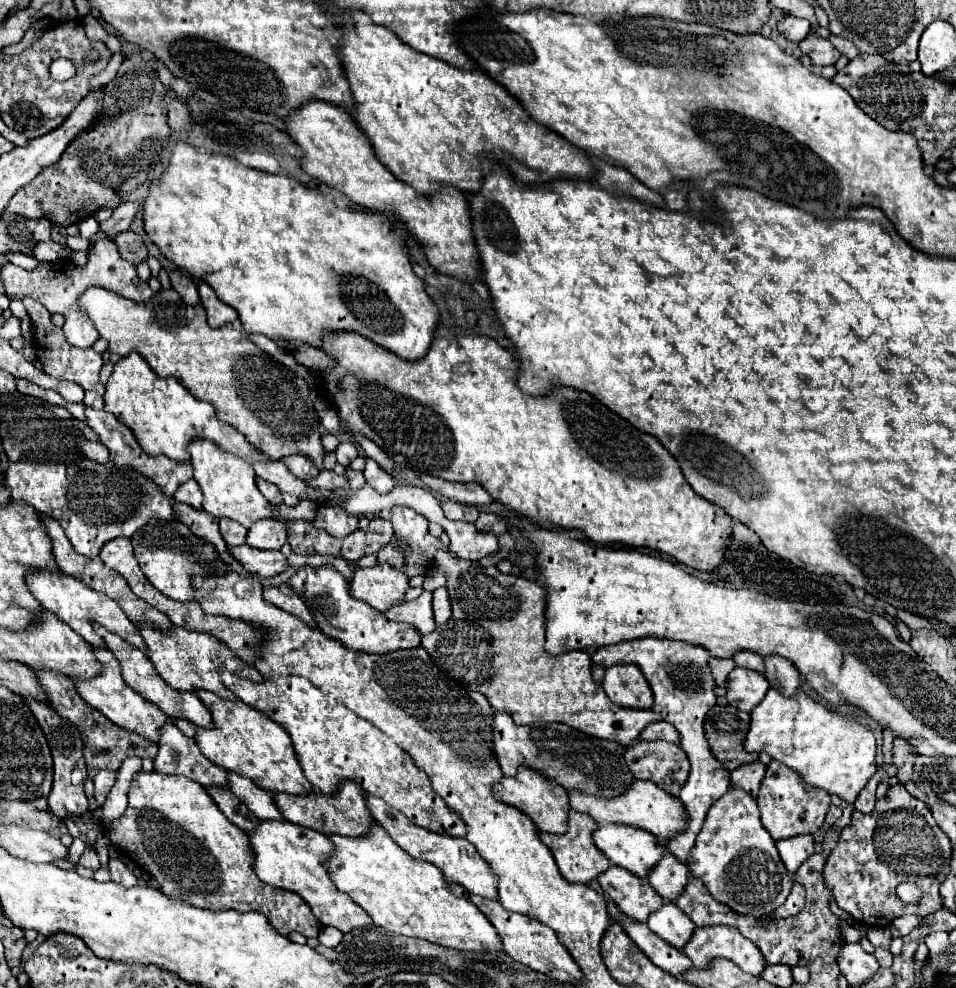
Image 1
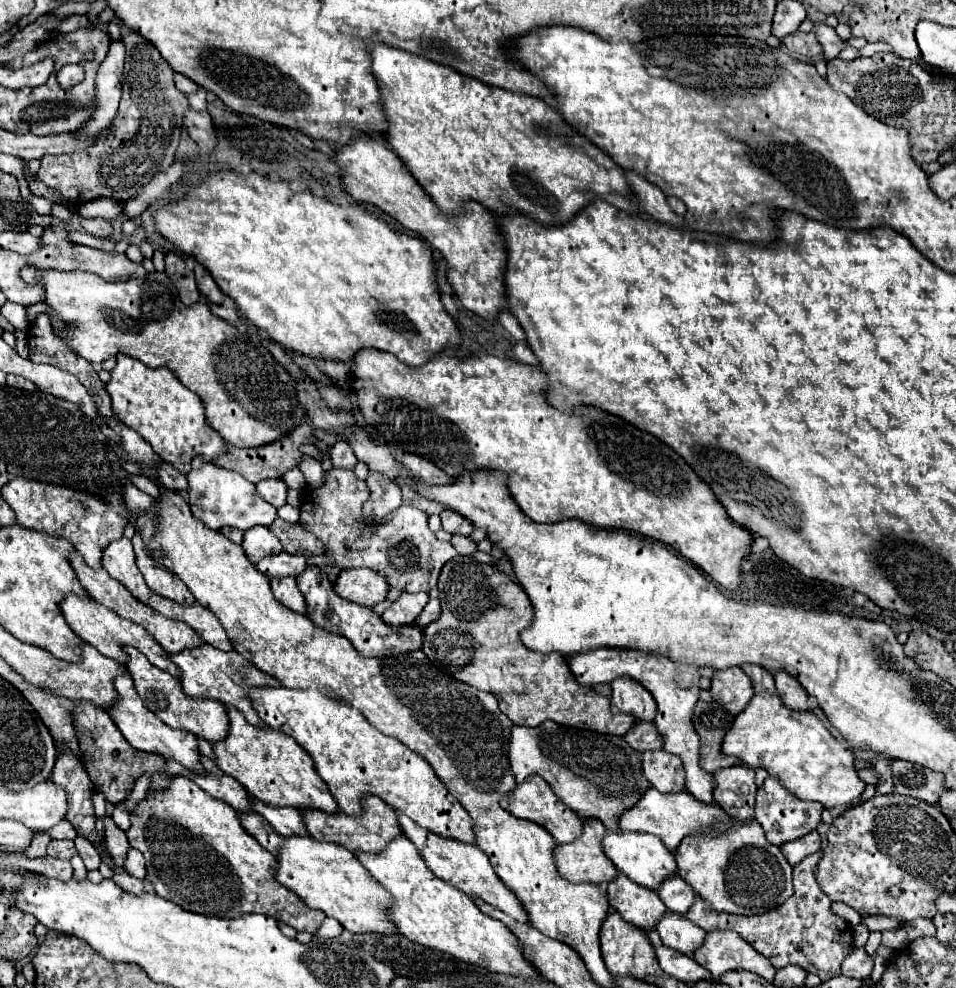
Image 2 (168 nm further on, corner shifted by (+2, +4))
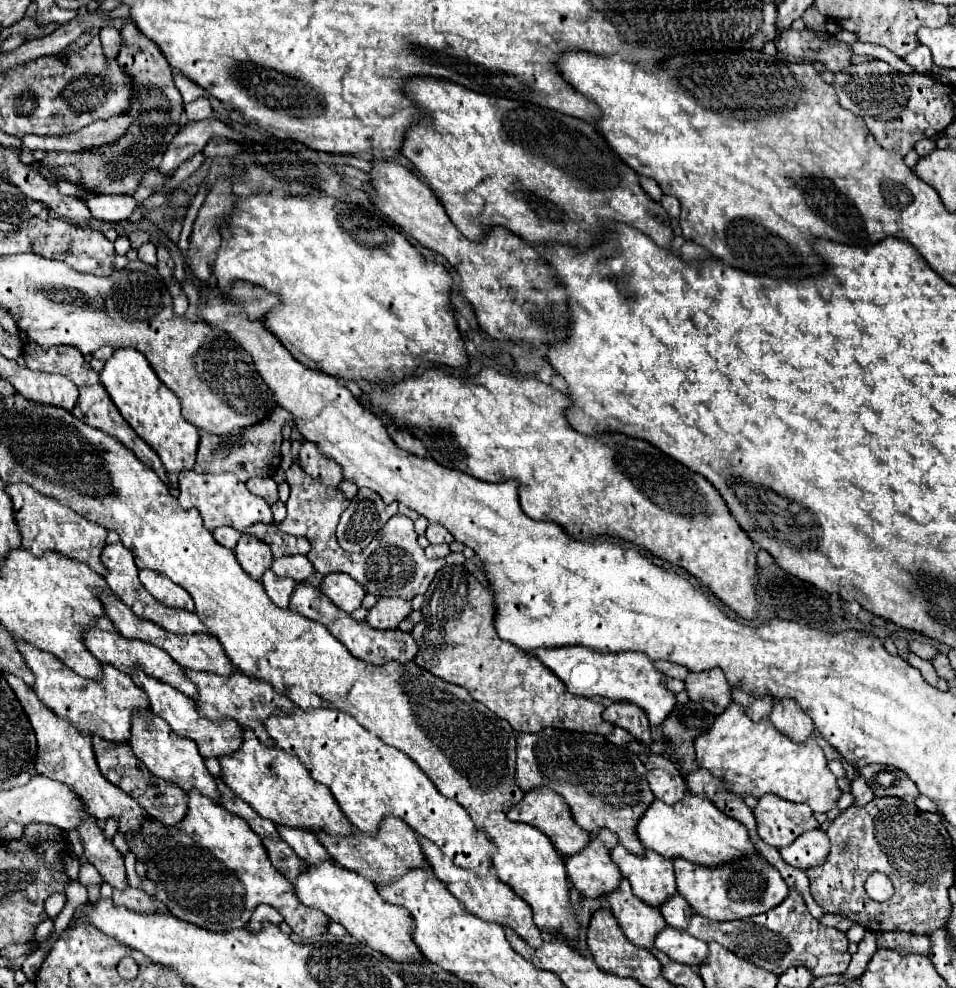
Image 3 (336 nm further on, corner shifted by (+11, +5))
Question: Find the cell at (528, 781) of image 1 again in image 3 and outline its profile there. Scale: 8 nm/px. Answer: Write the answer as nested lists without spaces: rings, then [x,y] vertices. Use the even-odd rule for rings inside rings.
[[[534,788],[532,792],[526,792],[526,796],[516,804],[516,808],[508,812],[508,820],[524,822],[524,824],[530,824],[530,826],[536,826],[538,830],[542,830],[562,856],[580,852],[588,844],[588,838],[590,838],[590,834],[586,830],[582,830],[576,824],[576,820],[572,818],[572,812],[568,810],[568,804],[564,802],[564,798],[560,798],[560,794],[556,794],[548,788]]]

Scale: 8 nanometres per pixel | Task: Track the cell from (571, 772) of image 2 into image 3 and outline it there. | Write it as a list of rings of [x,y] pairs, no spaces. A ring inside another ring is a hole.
[[[544,728],[538,734],[520,734],[518,736],[518,746],[516,746],[516,784],[528,792],[534,790],[536,786],[548,786],[556,794],[560,794],[570,810],[574,820],[590,834],[596,834],[602,828],[612,830],[620,844],[626,846],[634,854],[644,854],[644,844],[638,842],[636,838],[636,822],[640,820],[640,814],[648,810],[648,806],[654,802],[654,794],[648,788],[646,780],[646,768],[640,762],[640,758],[624,750],[620,746],[614,746],[600,734],[578,734],[578,732],[568,732],[568,730],[556,730],[556,728]]]

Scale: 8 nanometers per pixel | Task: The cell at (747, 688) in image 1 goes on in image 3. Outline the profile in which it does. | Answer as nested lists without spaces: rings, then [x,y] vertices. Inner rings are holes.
[[[720,668],[698,672],[698,674],[690,672],[684,684],[688,698],[700,702],[712,714],[720,714],[732,702],[730,684]]]

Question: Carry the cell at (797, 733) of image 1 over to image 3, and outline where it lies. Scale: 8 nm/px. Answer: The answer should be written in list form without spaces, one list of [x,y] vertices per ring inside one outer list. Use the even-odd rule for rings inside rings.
[[[736,702],[716,716],[708,734],[696,738],[696,758],[700,758],[700,766],[726,782],[728,792],[742,800],[746,796],[762,798],[764,794],[774,794],[790,802],[804,802],[814,812],[830,812],[842,794],[816,738],[796,744],[784,738],[770,720],[752,722]]]

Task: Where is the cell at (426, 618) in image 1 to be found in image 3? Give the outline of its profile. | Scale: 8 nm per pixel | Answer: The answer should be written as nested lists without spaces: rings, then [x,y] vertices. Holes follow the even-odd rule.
[[[380,598],[376,606],[368,610],[364,620],[372,628],[388,630],[388,628],[396,628],[410,612],[412,612],[410,602],[404,598]]]

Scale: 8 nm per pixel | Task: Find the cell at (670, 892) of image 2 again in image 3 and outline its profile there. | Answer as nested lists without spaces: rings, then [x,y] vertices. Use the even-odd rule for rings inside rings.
[[[676,894],[666,904],[662,904],[660,912],[662,912],[666,924],[672,926],[672,928],[678,928],[678,930],[686,930],[688,928],[688,918],[692,918],[692,914],[694,914],[690,904],[680,894]]]

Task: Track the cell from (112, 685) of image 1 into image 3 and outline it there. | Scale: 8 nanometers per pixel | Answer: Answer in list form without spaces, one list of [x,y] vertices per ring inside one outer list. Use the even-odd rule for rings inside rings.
[[[150,716],[148,720],[144,718],[132,718],[132,740],[130,746],[134,750],[134,754],[146,764],[146,768],[156,774],[158,778],[176,784],[178,788],[182,788],[184,792],[190,790],[200,790],[200,794],[212,798],[214,802],[220,804],[220,792],[216,788],[216,780],[214,776],[206,770],[204,758],[200,756],[196,742],[178,736],[176,732],[172,732],[172,728],[158,716]]]

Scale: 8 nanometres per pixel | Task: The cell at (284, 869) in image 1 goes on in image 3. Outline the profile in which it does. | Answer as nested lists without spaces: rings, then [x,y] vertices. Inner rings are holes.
[[[322,862],[318,866],[308,866],[306,872],[298,876],[292,884],[298,898],[306,906],[328,914],[334,922],[342,924],[358,942],[370,946],[372,950],[388,956],[394,962],[424,960],[418,946],[412,942],[412,918],[408,918],[408,910],[380,898],[376,886],[360,874],[344,870],[334,862]]]

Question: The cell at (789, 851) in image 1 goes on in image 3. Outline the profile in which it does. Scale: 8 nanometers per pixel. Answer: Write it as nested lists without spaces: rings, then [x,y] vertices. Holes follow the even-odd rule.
[[[812,830],[798,836],[790,846],[782,848],[780,854],[784,862],[788,862],[790,866],[808,870],[812,866],[824,864],[828,858],[828,850],[830,850],[830,842],[828,842],[826,832]]]

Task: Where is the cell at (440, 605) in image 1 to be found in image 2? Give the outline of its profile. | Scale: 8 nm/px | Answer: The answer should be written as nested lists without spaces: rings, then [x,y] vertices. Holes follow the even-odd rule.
[[[431,599],[431,601],[425,605],[423,613],[417,617],[417,621],[415,621],[415,623],[417,623],[421,629],[425,629],[429,623],[433,623],[433,619],[439,619],[439,615],[441,615],[439,599]]]

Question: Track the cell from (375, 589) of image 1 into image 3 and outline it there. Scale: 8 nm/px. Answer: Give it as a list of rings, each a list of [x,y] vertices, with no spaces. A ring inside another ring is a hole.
[[[334,572],[334,574],[328,574],[324,576],[322,584],[320,584],[320,590],[344,612],[354,612],[360,604],[362,604],[362,598],[364,598],[364,590],[362,586],[356,584],[354,578],[350,578],[348,574],[340,574],[340,572]]]

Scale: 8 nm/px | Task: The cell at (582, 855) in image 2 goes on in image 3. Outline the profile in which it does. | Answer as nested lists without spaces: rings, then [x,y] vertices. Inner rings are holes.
[[[602,830],[592,836],[580,854],[566,858],[566,872],[574,888],[586,898],[606,896],[620,886],[622,874],[610,858],[610,850],[616,844],[618,838],[610,830]]]

